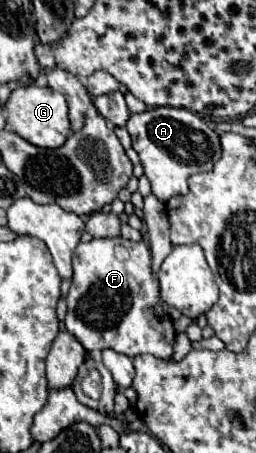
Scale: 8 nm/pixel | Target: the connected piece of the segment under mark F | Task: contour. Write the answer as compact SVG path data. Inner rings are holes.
M124 237L92 239L74 251L74 277L66 297L66 331L88 351L114 349L130 359L150 353L158 359L172 357L174 327L162 309L158 281L150 271L150 247Z

